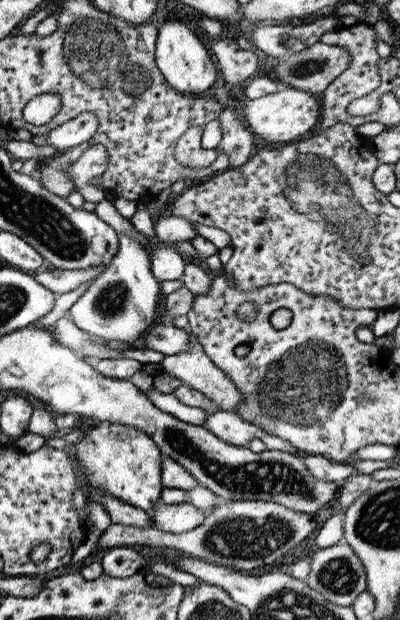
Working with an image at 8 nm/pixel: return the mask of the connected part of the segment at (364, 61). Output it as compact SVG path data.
M366 23L354 24L351 26L345 26L337 29L336 31L326 32L319 36L319 43L325 43L325 45L335 45L337 47L343 47L347 53L349 53L349 64L347 68L341 72L333 81L329 82L329 85L318 95L319 107L319 123L315 125L314 129L308 136L321 135L325 133L325 129L329 129L331 125L335 123L345 123L355 128L361 123L367 123L367 121L375 121L377 115L369 115L369 117L355 117L347 113L347 105L351 100L361 97L377 88L379 85L379 74L377 73L377 61L380 57L375 52L375 34L370 25Z

